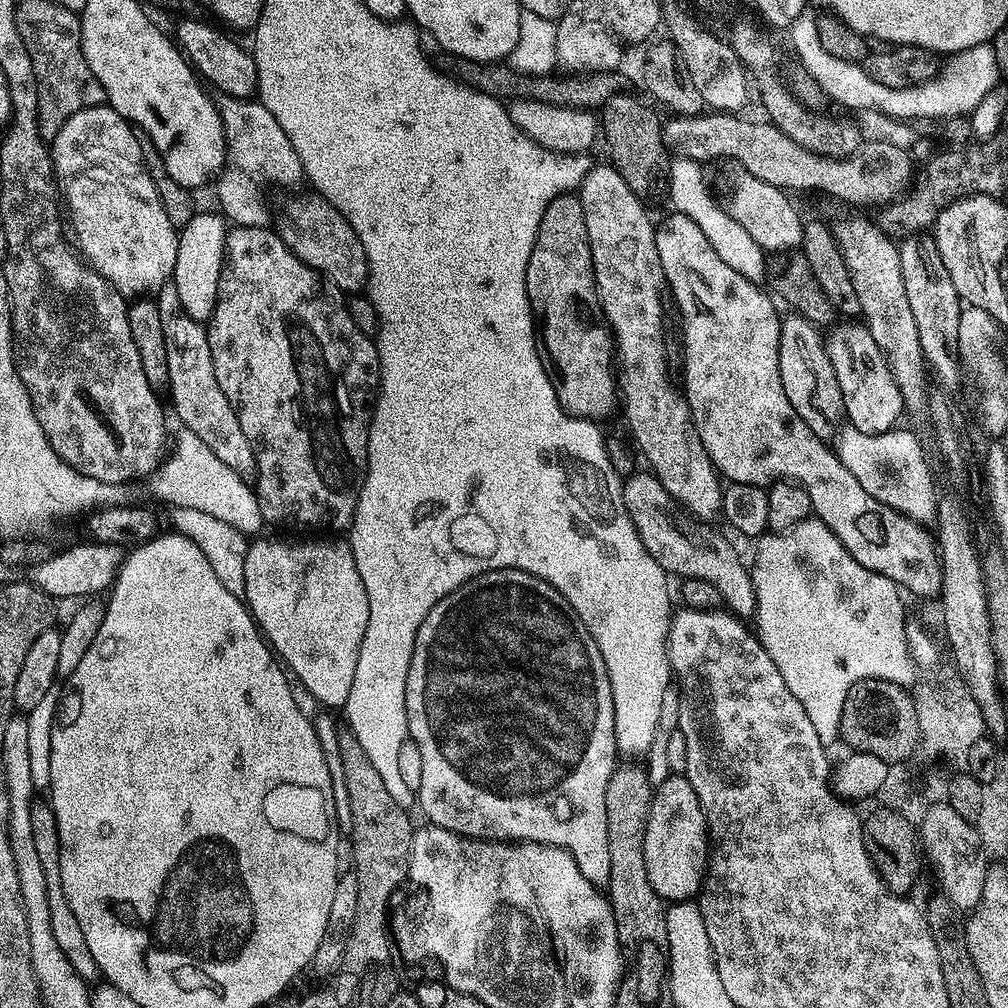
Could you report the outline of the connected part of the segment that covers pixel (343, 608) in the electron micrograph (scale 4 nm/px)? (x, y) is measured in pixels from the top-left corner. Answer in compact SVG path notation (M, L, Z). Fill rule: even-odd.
M253 539L248 546L245 564L245 597L246 607L252 613L256 627L262 630L264 639L268 641L273 653L278 654L279 659L286 665L287 671L297 675L299 683L306 691L312 692L314 699L321 700L328 708L343 709L344 702L350 698L352 670L358 666L360 636L366 634L366 622L368 621L366 590L360 587L358 566L352 563L351 547L335 548L332 544L287 544L284 540L255 540Z

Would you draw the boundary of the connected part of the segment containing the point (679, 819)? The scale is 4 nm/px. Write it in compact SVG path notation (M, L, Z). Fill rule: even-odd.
M676 774L655 789L644 831L644 862L650 886L665 902L699 897L708 866L708 823L687 776Z

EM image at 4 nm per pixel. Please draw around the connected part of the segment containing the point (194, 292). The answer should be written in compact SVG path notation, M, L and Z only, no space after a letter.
M197 211L178 232L178 258L174 262L171 284L178 290L178 302L190 318L201 322L211 320L218 298L218 282L224 265L224 242L229 225L223 215L215 211Z

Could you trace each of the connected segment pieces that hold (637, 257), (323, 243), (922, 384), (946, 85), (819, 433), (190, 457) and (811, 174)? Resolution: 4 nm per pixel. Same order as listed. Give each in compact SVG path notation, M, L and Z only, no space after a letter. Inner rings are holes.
M593 163L592 168L581 182L578 195L582 202L582 214L586 214L586 234L594 266L596 296L600 300L600 311L607 327L614 337L614 348L618 353L618 386L622 391L622 412L628 419L628 428L632 431L630 440L638 449L639 455L653 476L666 486L666 490L691 515L705 521L711 521L712 515L721 511L720 503L724 497L722 480L712 460L698 438L698 430L692 421L692 411L688 399L672 381L668 373L668 344L664 341L664 304L660 295L665 295L666 285L662 262L658 258L656 229L654 220L648 217L645 201L639 200L626 186L622 174L611 163Z
M319 194L296 196L288 204L284 216L274 220L275 231L286 242L286 246L306 266L320 273L333 289L344 294L360 294L368 282L368 263L362 250L358 234L342 218L342 214L329 200Z
M856 215L860 216L848 216L837 224L833 223L832 237L842 250L846 270L850 270L850 282L854 282L854 294L858 294L862 323L870 330L874 342L878 342L882 354L888 359L905 409L923 409L930 390L927 384L929 375L926 373L922 342L918 342L918 326L914 323L914 314L906 299L906 286L902 286L902 262L897 241L887 236L879 223L872 221L871 224L864 217L867 215Z
M805 10L794 18L790 35L792 35L792 48L800 59L802 67L808 71L809 76L838 104L846 108L856 108L857 113L876 110L886 117L895 118L930 118L942 116L967 116L971 109L978 106L988 90L1001 83L1002 73L995 60L995 50L991 43L979 44L970 50L953 52L948 60L939 65L938 71L924 84L915 84L905 88L882 86L882 82L874 82L870 74L866 74L863 66L854 62L841 62L834 58L822 46L818 38L816 25L817 13Z
M795 314L785 315L780 322L778 370L782 390L786 390L786 398L790 398L790 406L794 406L798 418L802 418L802 422L814 430L817 438L828 442L837 435L845 415L838 374L834 374L834 366L830 366L826 342L820 332L821 329L806 318Z
M181 427L176 436L176 445L171 445L170 451L161 460L152 475L147 477L148 488L164 504L170 504L173 509L190 507L212 514L216 518L228 522L234 529L245 534L256 534L259 528L265 527L262 510L256 501L256 493L249 481L243 480L234 469L226 466L198 434L189 428Z
M701 114L698 116L678 116L673 115L672 120L665 119L662 127L664 130L664 143L677 157L685 160L695 160L705 162L704 160L716 160L719 156L725 156L725 161L736 161L760 178L768 182L770 186L794 192L826 192L838 200L845 200L848 204L857 204L857 209L868 210L864 208L876 208L887 206L893 200L899 200L901 196L909 191L910 185L914 180L912 166L914 167L913 157L909 149L899 148L896 144L884 140L888 138L868 138L861 143L856 151L852 152L844 160L834 160L822 158L818 154L810 154L794 138L786 138L782 130L775 128L770 122L760 120L743 120L740 114Z

